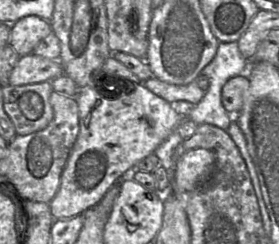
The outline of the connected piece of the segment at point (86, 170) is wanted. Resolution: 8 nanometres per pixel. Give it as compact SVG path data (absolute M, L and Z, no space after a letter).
M100 80L98 83L102 93L98 86L86 86L75 97L79 109L79 134L61 174L59 189L49 203L55 220L73 218L97 205L114 184L119 184L136 169L141 160L154 153L184 119L168 101L151 92L143 83L127 81L125 87L116 94L109 94L109 98L104 96L106 92L102 89Z

